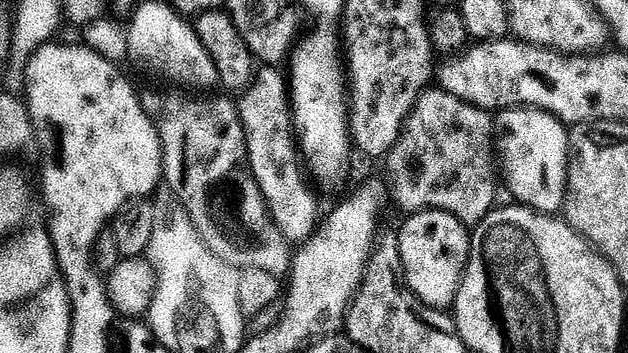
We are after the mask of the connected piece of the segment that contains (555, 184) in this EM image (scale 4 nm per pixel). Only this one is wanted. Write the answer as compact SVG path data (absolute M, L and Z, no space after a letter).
M509 108L500 111L493 120L493 148L497 153L497 164L501 169L501 180L516 196L518 203L533 212L555 214L562 209L567 192L567 165L569 163L569 136L556 116L539 108Z

